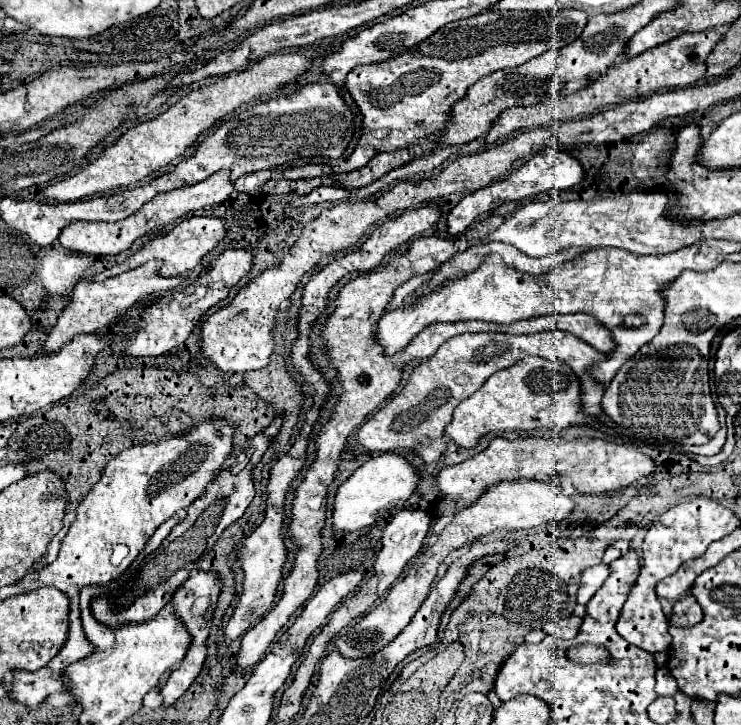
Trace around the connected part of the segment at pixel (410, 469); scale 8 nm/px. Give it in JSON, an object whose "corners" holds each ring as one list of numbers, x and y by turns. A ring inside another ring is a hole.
{"corners":[[385,452,381,456,367,460,337,490,335,510,333,510,335,530,359,530,359,528,375,524,377,516,381,520,393,508,401,506,407,498,411,498,419,480,421,480,419,470,407,458,403,458,397,452]]}

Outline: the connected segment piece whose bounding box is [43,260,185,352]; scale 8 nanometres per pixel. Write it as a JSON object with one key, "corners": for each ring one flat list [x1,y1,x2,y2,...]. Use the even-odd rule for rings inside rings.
{"corners":[[151,260,151,262,147,262,135,270,123,272,123,274,107,278,103,282,79,280,75,290,73,290,73,302,61,312,57,326,49,332,47,344,43,346,43,350,45,352,59,352,67,342,73,340,73,336,85,334,85,332,95,332,95,330,109,326,111,322,119,320,131,306,135,306,137,302,141,302,149,294,173,290,173,288,183,284,183,280,185,280,183,276,171,276,171,278,161,276,161,266,163,266,161,260]]}

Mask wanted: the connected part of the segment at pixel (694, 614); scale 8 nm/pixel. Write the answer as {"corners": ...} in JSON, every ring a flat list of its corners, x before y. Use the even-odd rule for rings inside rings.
{"corners":[[685,594,681,596,681,600,675,602,669,624,671,626,695,626,701,620,703,620,703,610,699,602,691,594]]}

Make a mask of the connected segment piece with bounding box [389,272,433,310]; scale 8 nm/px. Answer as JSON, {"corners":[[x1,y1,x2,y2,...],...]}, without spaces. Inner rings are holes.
{"corners":[[427,272,427,274,421,274,421,276,415,276,415,278,411,278,409,282,405,282,403,286,399,286,399,290,395,292,395,296,393,296,393,300,391,300,391,304,389,304,389,310,393,310,395,306,399,306,405,298,409,298,419,286,423,286,425,282,429,282,431,280,431,276,433,276,433,272]]}

